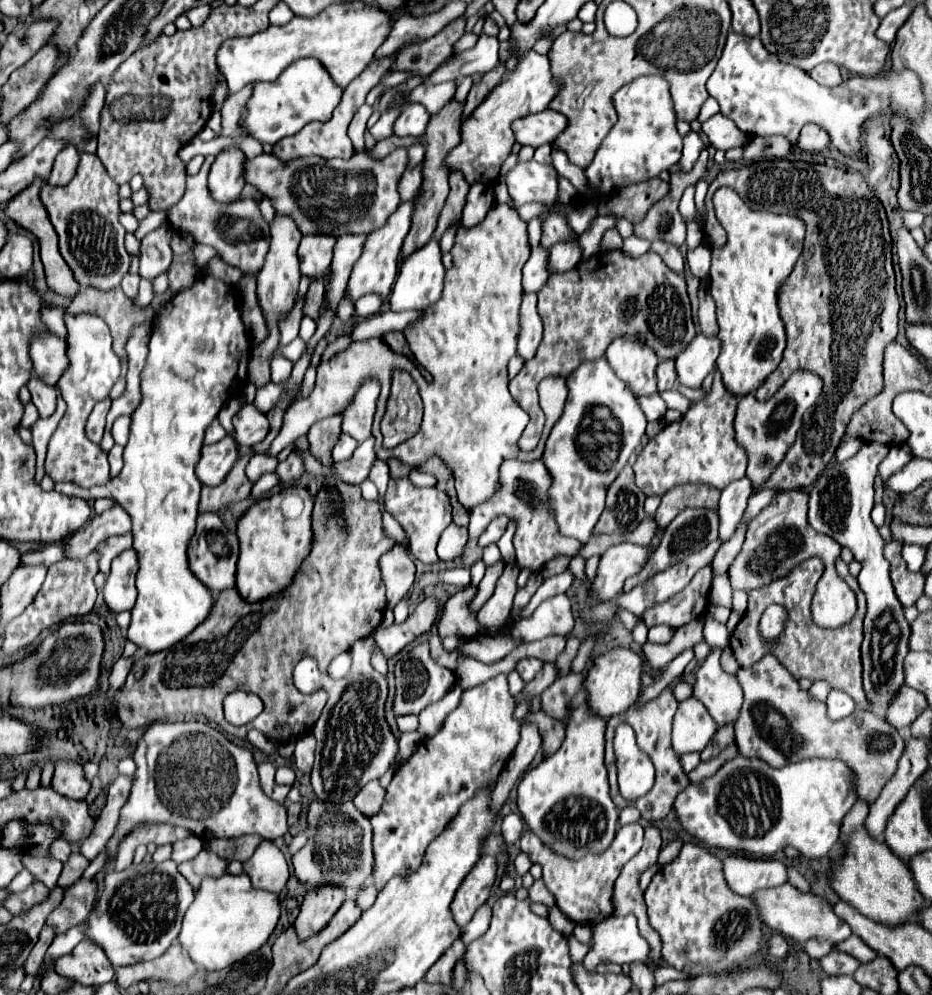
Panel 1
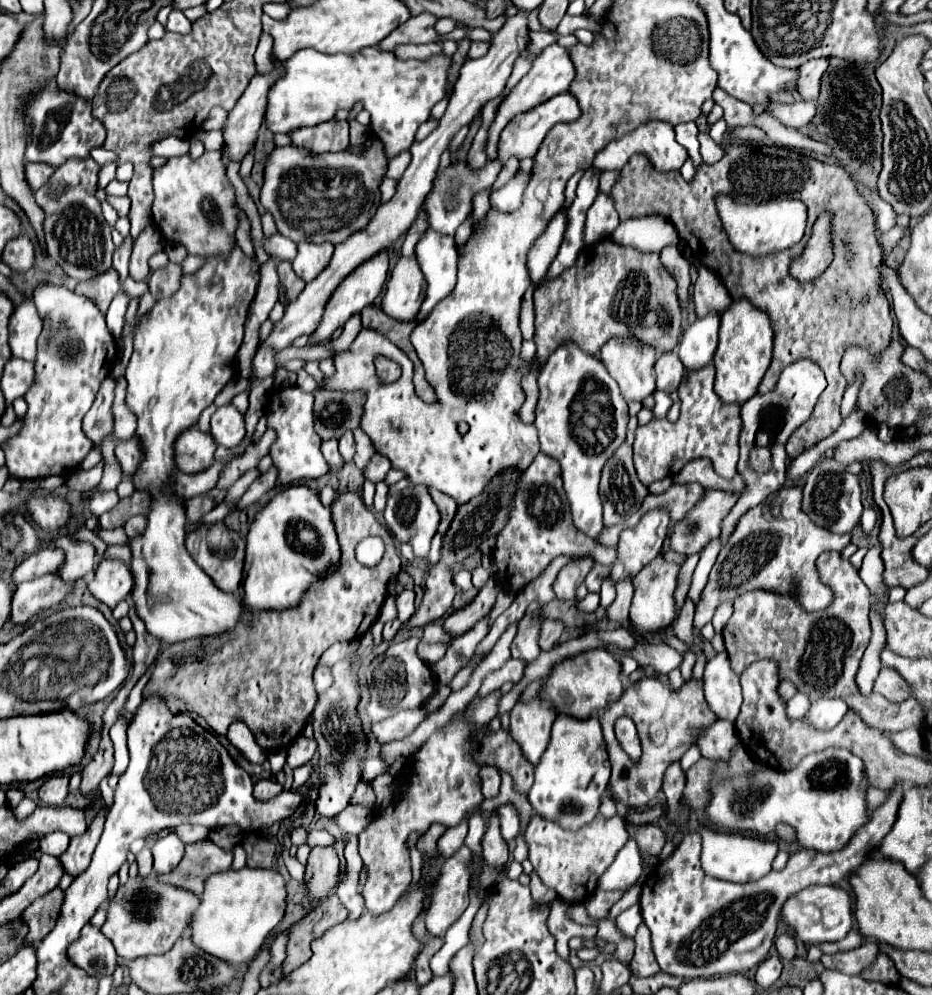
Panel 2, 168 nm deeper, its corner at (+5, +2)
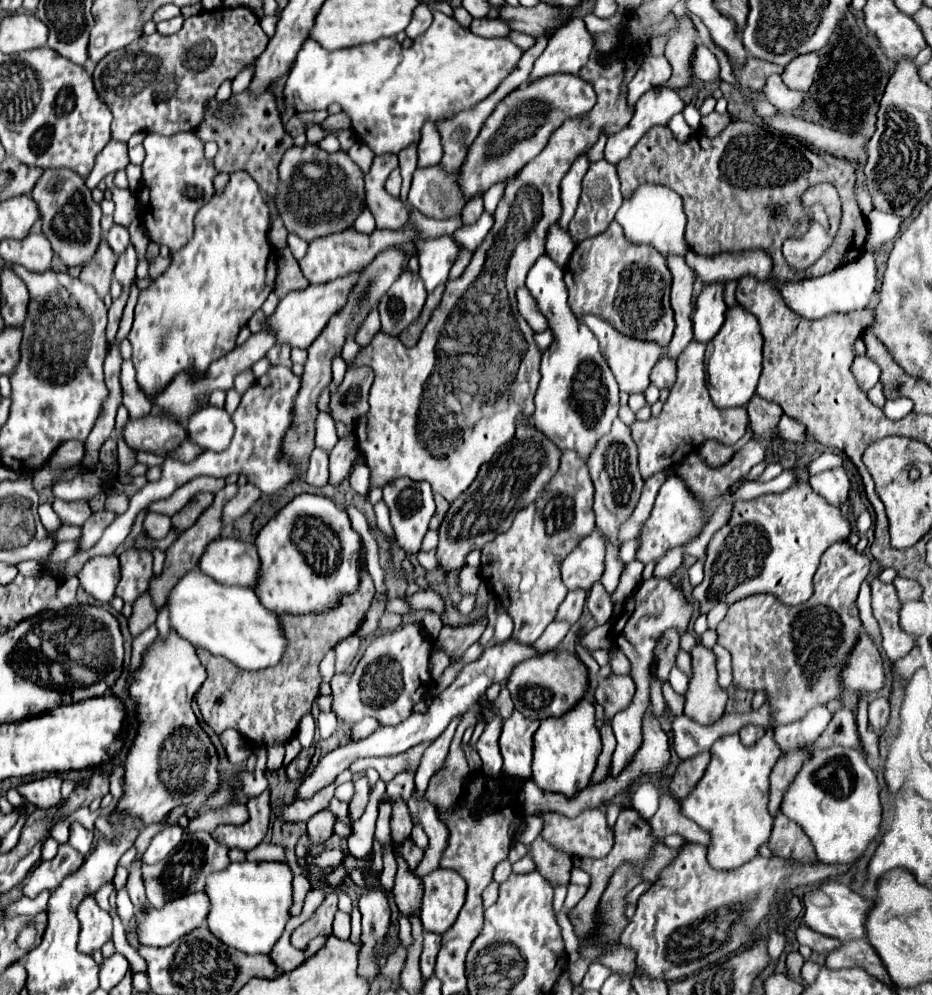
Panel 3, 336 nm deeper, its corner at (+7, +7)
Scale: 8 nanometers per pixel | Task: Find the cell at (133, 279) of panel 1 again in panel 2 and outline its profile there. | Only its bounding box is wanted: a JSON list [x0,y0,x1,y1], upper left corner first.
[114,237,132,281]

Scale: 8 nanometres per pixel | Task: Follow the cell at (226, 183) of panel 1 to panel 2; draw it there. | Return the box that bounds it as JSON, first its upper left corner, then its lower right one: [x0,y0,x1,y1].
[224,59,282,161]

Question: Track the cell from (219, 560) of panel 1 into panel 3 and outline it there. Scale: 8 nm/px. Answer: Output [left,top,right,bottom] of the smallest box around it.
[198,536,260,586]

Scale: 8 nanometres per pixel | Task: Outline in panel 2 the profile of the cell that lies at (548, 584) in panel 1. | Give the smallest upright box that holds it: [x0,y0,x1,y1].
[554,559,594,601]

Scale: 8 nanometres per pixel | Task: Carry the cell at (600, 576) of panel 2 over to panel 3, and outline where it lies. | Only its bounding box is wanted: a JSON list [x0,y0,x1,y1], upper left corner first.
[586,582,612,626]

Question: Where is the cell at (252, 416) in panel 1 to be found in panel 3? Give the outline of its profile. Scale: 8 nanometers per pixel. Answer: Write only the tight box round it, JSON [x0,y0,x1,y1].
[186,406,234,450]

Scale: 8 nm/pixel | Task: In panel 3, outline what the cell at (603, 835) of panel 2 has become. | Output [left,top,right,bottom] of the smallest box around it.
[536,810,612,858]

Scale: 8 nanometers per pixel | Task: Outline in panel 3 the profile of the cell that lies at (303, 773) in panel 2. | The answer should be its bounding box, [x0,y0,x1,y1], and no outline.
[317,711,338,738]

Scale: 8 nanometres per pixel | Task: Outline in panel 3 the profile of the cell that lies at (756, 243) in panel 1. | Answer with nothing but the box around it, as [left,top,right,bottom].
[708,304,762,408]

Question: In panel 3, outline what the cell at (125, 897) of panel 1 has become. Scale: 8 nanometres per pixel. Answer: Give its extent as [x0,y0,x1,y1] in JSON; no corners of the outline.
[136,892,210,948]

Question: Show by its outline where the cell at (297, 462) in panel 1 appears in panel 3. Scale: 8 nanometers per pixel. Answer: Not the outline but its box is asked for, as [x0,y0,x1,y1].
[224,484,262,524]

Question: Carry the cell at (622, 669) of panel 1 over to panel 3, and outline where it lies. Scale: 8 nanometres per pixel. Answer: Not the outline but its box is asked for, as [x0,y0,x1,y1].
[508,650,590,718]

